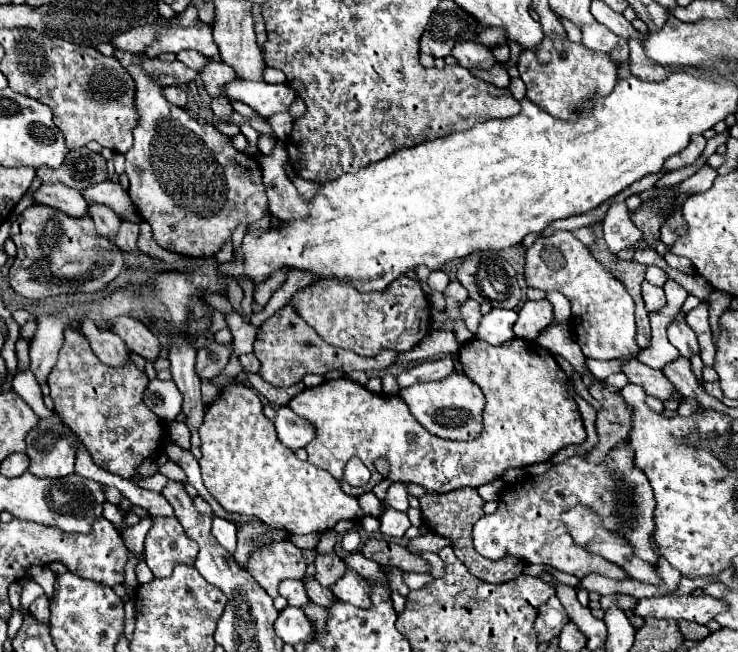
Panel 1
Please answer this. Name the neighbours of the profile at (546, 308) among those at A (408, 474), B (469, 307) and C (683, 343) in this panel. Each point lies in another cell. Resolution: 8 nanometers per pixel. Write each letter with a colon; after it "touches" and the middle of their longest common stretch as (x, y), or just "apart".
A: touches (525, 339)
B: apart
C: apart

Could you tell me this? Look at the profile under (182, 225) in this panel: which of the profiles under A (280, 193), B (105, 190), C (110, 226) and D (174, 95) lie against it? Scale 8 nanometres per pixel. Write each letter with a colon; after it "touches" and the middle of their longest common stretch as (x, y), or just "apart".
A: touches (264, 187)
B: touches (133, 205)
C: apart
D: touches (170, 101)

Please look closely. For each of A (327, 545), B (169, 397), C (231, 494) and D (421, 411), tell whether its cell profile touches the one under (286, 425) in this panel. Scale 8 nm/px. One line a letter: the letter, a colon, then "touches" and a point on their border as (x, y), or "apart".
A: apart
B: apart
C: touches (279, 438)
D: apart

